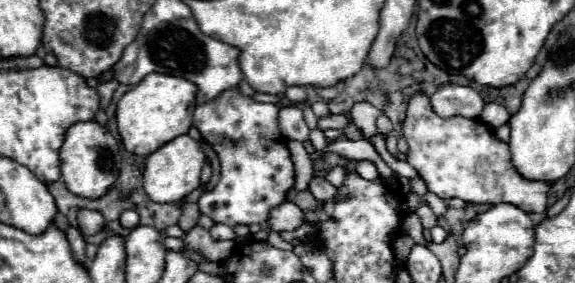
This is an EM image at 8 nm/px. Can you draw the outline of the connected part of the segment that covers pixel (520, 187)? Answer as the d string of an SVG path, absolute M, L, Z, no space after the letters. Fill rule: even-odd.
M415 92L409 100L405 120L401 124L401 138L407 142L409 152L407 152L407 162L417 170L417 174L425 180L429 192L435 192L439 198L461 198L471 204L499 204L499 202L509 202L525 212L545 212L547 208L547 182L531 182L519 176L519 172L511 164L511 154L509 146L505 142L499 142L493 132L483 124L481 120L473 118L463 118L463 116L451 116L451 118L441 118L435 114L431 100L425 92Z

